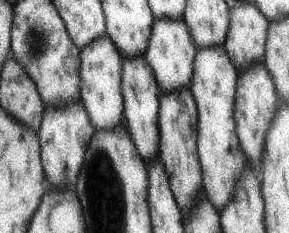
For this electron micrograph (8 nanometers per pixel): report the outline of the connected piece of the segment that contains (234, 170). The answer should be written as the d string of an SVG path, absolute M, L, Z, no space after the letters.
M222 44L197 48L193 57L188 90L194 100L197 115L196 158L200 166L202 191L219 212L230 200L234 181L247 165L234 133L232 100L236 85L236 70Z

